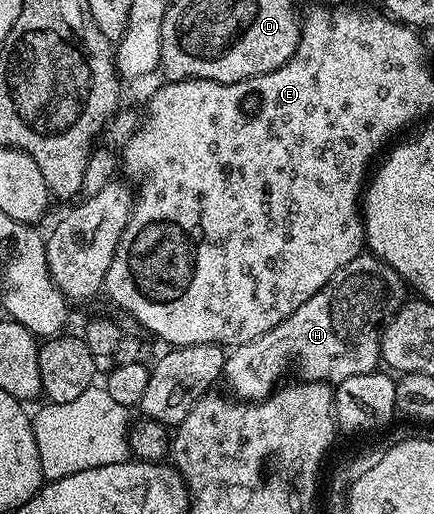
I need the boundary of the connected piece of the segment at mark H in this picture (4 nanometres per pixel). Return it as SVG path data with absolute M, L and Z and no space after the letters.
M363 251L355 259L351 259L351 263L339 267L339 271L335 271L335 275L331 275L325 286L315 295L311 295L311 299L307 299L307 303L303 303L299 311L287 315L287 319L271 327L267 335L259 335L259 339L251 343L232 346L225 355L224 384L227 383L233 388L234 398L256 403L264 401L282 384L281 376L288 371L289 365L294 365L304 380L326 383L336 383L351 379L351 375L374 372L381 361L383 322L396 313L406 300L407 286L399 274L372 253Z

